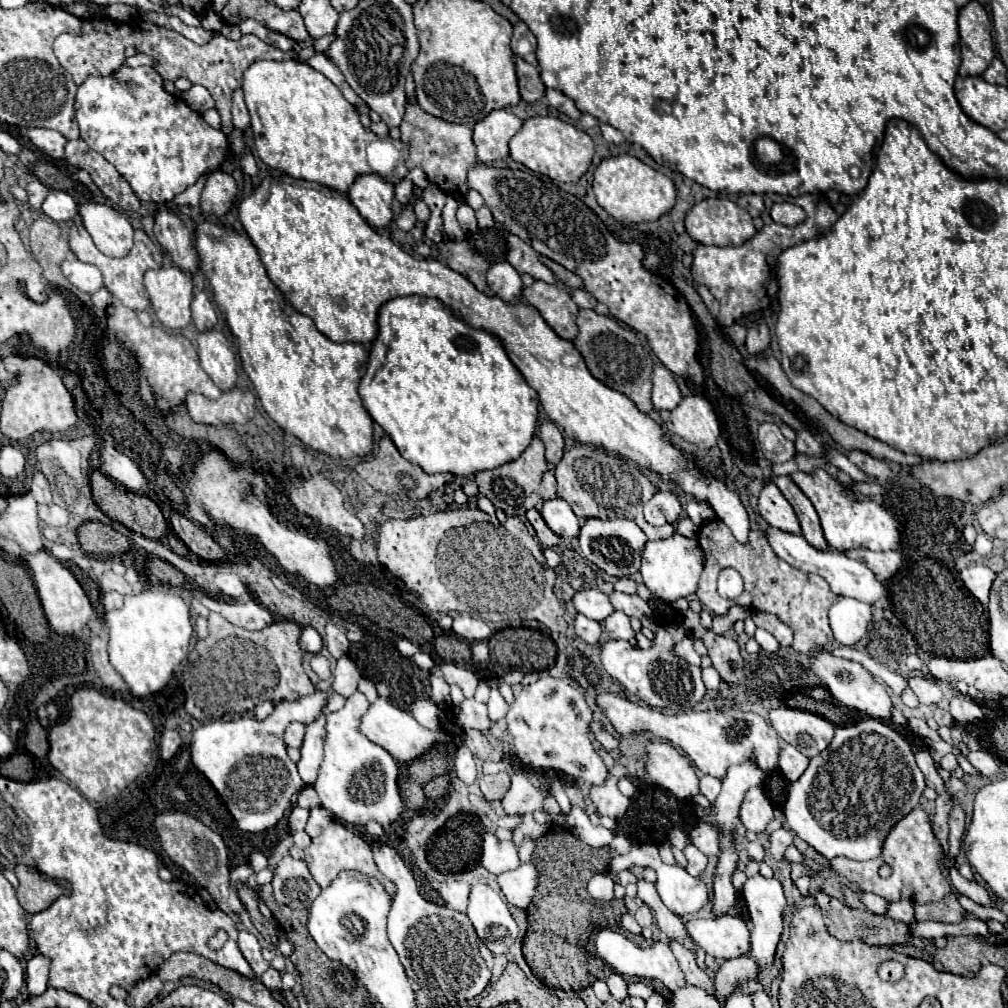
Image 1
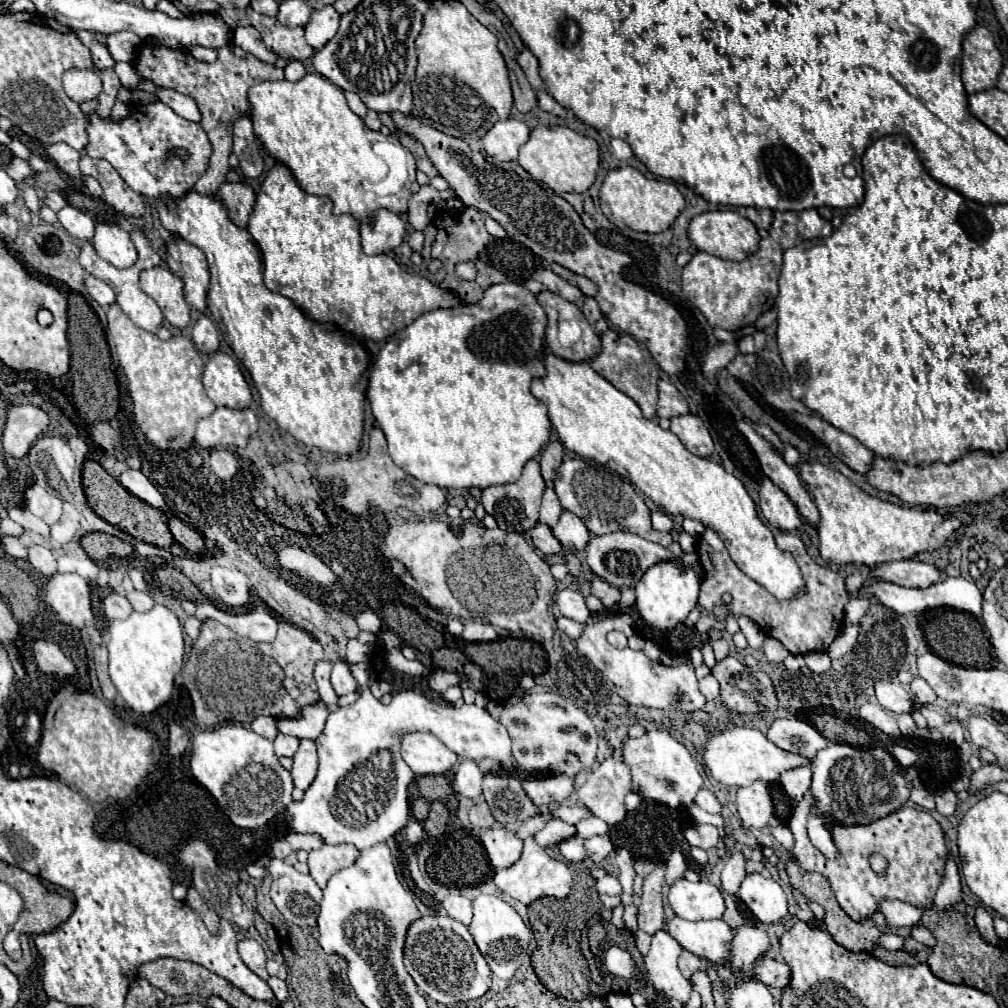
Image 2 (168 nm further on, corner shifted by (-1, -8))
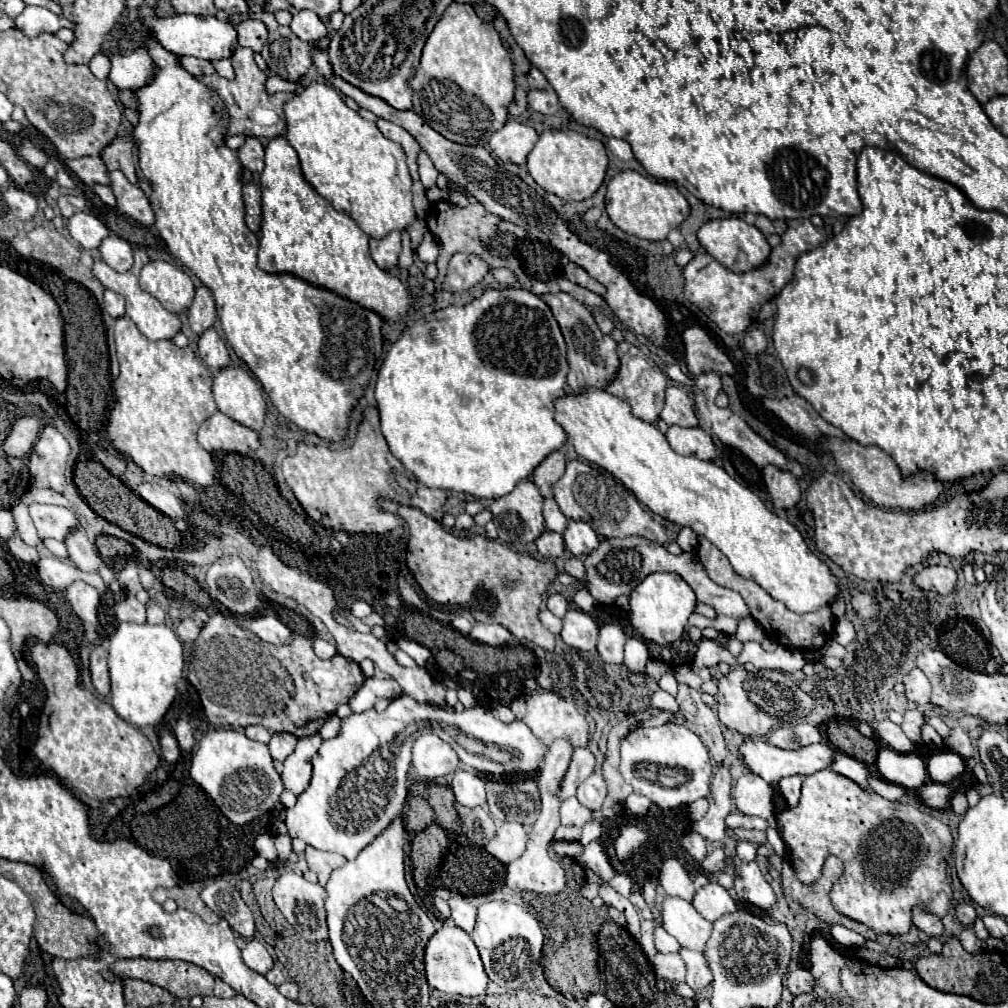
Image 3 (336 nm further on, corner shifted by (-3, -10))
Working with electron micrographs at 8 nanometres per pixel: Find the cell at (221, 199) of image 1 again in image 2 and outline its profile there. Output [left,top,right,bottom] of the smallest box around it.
[217,183,255,229]

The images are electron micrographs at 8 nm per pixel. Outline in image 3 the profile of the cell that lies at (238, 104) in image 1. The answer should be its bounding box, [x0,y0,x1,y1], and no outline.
[237,137,265,173]

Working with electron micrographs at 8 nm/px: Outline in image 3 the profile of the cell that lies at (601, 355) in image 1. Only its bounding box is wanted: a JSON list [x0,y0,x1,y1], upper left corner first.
[605,341,667,423]

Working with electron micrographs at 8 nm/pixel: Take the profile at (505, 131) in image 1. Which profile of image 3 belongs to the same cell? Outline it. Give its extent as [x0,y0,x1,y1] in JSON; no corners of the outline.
[489,119,539,165]

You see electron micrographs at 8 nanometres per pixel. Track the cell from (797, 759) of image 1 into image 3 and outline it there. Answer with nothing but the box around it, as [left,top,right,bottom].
[779,775,803,807]

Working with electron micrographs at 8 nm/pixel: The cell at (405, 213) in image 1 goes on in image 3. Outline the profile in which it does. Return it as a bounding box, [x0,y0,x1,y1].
[415,231,439,263]

